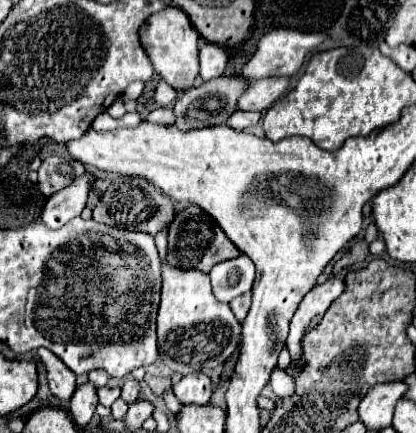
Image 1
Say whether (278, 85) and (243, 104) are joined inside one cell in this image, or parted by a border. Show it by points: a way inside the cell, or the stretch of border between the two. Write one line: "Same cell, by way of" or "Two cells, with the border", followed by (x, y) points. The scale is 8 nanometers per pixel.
Same cell, by way of (260, 96)

